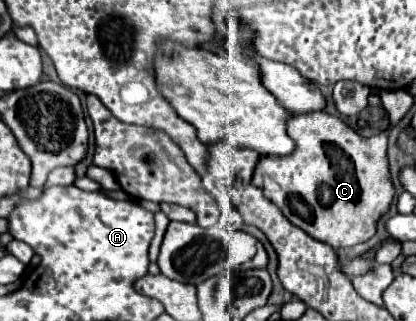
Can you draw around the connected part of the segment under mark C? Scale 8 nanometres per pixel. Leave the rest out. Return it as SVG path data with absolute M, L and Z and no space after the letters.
M315 112L315 114L295 114L287 124L289 136L295 140L297 148L291 156L261 156L257 168L255 160L257 154L253 150L239 150L235 160L235 174L241 180L251 180L253 184L265 192L273 204L281 208L281 212L287 216L289 222L293 222L297 228L305 230L315 240L321 240L335 250L345 246L355 246L359 242L369 240L377 232L377 222L389 212L391 202L395 198L395 186L389 172L389 160L387 160L387 134L379 136L357 136L353 128L349 128L341 118L331 116L327 112Z

